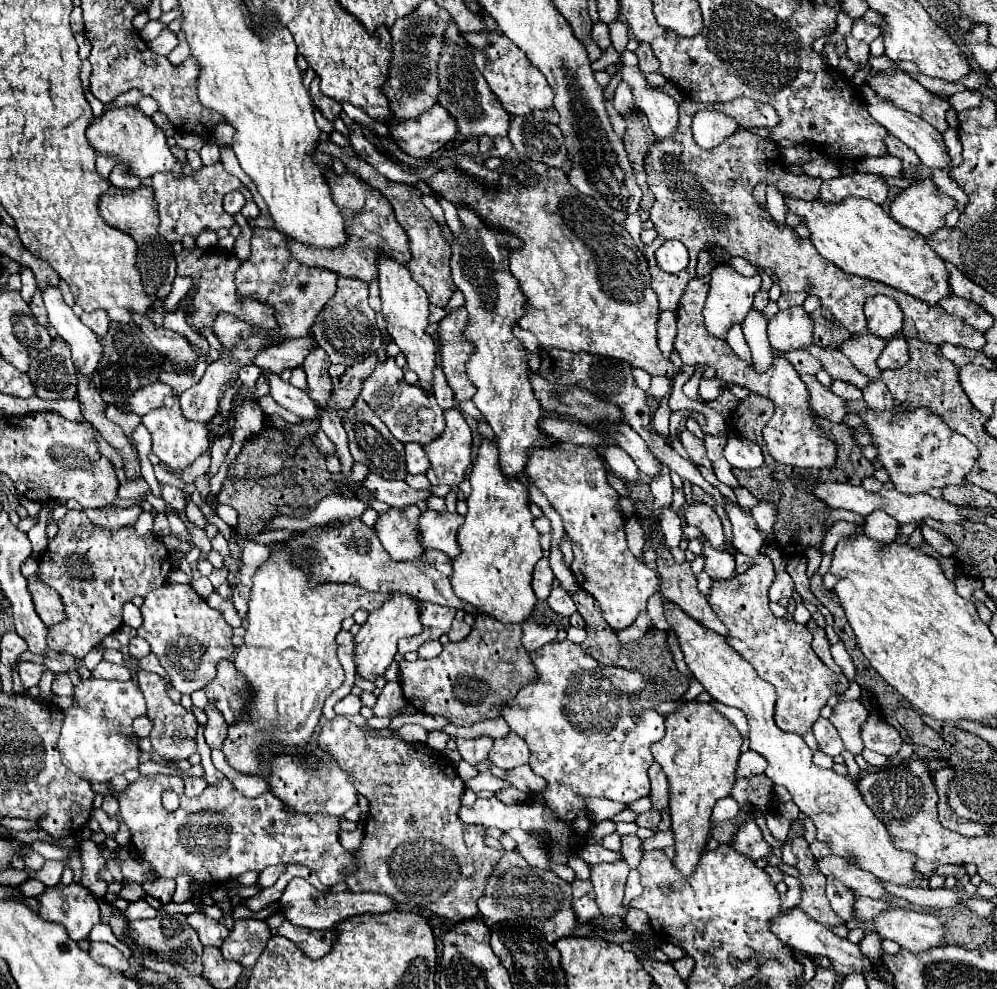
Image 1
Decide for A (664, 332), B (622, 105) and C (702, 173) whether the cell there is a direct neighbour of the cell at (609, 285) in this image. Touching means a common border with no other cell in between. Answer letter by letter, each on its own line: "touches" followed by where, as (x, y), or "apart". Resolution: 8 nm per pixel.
A: touches (657, 336)
B: apart
C: touches (650, 281)

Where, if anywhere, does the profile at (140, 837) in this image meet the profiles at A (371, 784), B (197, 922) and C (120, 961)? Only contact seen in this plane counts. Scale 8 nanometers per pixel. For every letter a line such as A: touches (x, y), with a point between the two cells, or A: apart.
A: touches (357, 866)
B: apart
C: apart

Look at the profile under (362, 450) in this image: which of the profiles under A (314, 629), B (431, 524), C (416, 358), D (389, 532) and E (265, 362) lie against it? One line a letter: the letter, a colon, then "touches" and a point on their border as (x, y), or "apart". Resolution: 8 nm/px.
A: apart
B: apart
C: apart
D: apart
E: apart

